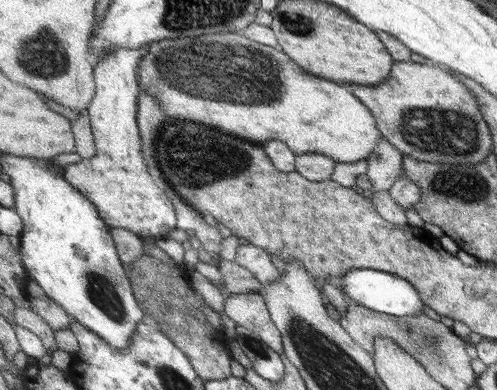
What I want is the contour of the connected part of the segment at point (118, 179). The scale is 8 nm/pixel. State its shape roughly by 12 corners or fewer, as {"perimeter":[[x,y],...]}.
{"perimeter":[[151,51],[94,61],[96,153],[64,176],[109,227],[177,229],[142,154],[138,69]]}

